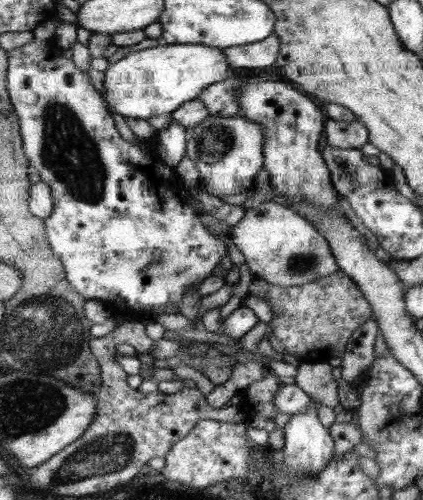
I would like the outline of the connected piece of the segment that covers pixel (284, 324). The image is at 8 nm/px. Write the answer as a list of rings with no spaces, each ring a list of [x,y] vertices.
[[[341,270],[315,282],[292,287],[271,285],[253,276],[248,295],[261,297],[269,303],[273,313],[273,333],[283,343],[287,353],[299,361],[328,362],[332,357],[342,357],[353,333],[372,315],[363,292]]]

